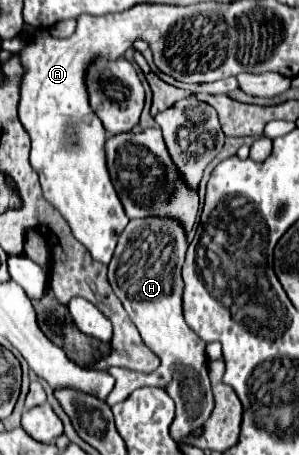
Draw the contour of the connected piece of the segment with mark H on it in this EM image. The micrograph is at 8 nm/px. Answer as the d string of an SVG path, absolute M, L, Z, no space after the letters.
M134 219L118 237L114 257L108 265L108 281L114 293L118 295L136 329L140 331L144 345L158 355L160 367L148 375L134 373L123 367L110 367L108 371L116 379L116 387L106 397L106 403L110 407L114 403L120 403L138 387L152 386L164 389L176 403L176 417L170 427L172 437L180 437L182 433L194 431L210 417L214 409L204 351L206 343L198 339L198 335L194 335L194 331L186 325L182 315L184 283L180 269L184 265L186 247L186 231L182 231L182 225L174 223L174 219Z

